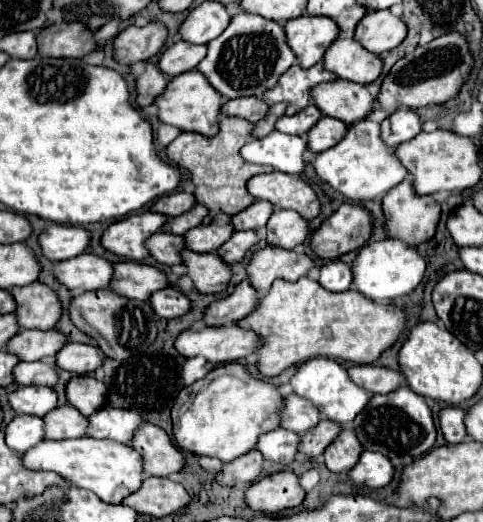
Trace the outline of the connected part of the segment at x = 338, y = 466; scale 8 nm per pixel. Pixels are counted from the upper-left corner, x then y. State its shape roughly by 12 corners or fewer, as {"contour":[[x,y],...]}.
{"contour":[[343,429],[325,449],[325,465],[347,473],[359,461],[361,443]]}

